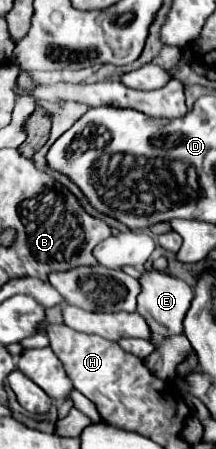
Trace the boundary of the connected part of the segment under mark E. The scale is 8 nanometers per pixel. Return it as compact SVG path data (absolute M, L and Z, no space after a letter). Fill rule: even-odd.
M149 268L141 272L141 278L139 278L139 284L141 284L141 294L139 294L139 306L137 306L137 312L141 312L151 330L161 334L161 336L173 336L173 334L181 334L183 332L183 318L191 306L191 300L193 300L193 290L187 282L183 282L181 278L175 278L167 272L161 272L157 268Z

